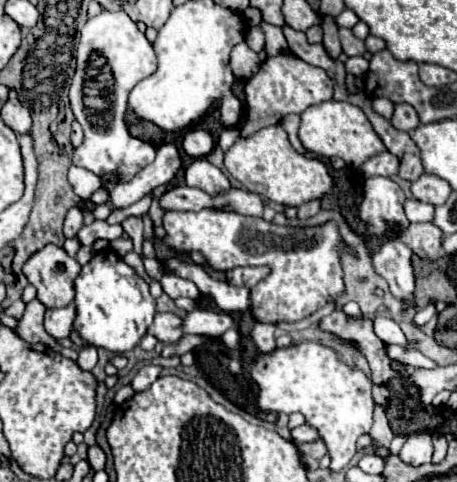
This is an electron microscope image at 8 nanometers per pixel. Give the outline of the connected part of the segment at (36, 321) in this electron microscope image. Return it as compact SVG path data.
M31 300L31 302L25 306L23 318L17 322L17 326L13 328L13 332L15 332L19 338L25 338L25 342L51 346L51 348L55 348L57 352L61 352L63 356L77 360L78 353L75 350L61 348L61 346L45 332L45 328L43 328L43 316L45 316L45 306L43 306L41 302L37 302L37 300Z

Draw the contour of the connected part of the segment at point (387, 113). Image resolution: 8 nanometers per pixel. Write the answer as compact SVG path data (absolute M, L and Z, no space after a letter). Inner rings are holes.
M373 98L373 110L389 120L393 114L393 102L389 102L387 98Z

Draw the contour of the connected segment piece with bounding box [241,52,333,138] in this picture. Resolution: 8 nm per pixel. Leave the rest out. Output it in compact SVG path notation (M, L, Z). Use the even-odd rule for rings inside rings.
M289 52L267 58L263 62L261 70L253 78L249 78L245 84L247 122L241 126L241 138L249 138L265 126L279 124L283 120L283 116L301 114L309 106L327 102L327 100L331 100L331 96L333 96L333 82L321 68L309 66Z

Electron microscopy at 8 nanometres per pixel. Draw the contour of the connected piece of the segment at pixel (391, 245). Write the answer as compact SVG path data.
M389 240L372 256L372 264L379 276L387 280L395 298L411 298L415 292L415 276L411 266L411 250L399 240Z

